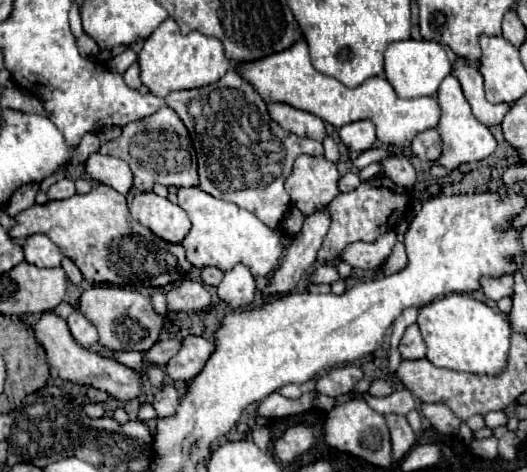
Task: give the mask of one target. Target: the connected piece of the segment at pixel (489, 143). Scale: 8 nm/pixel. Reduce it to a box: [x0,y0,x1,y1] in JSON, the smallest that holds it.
[432,74,496,170]

